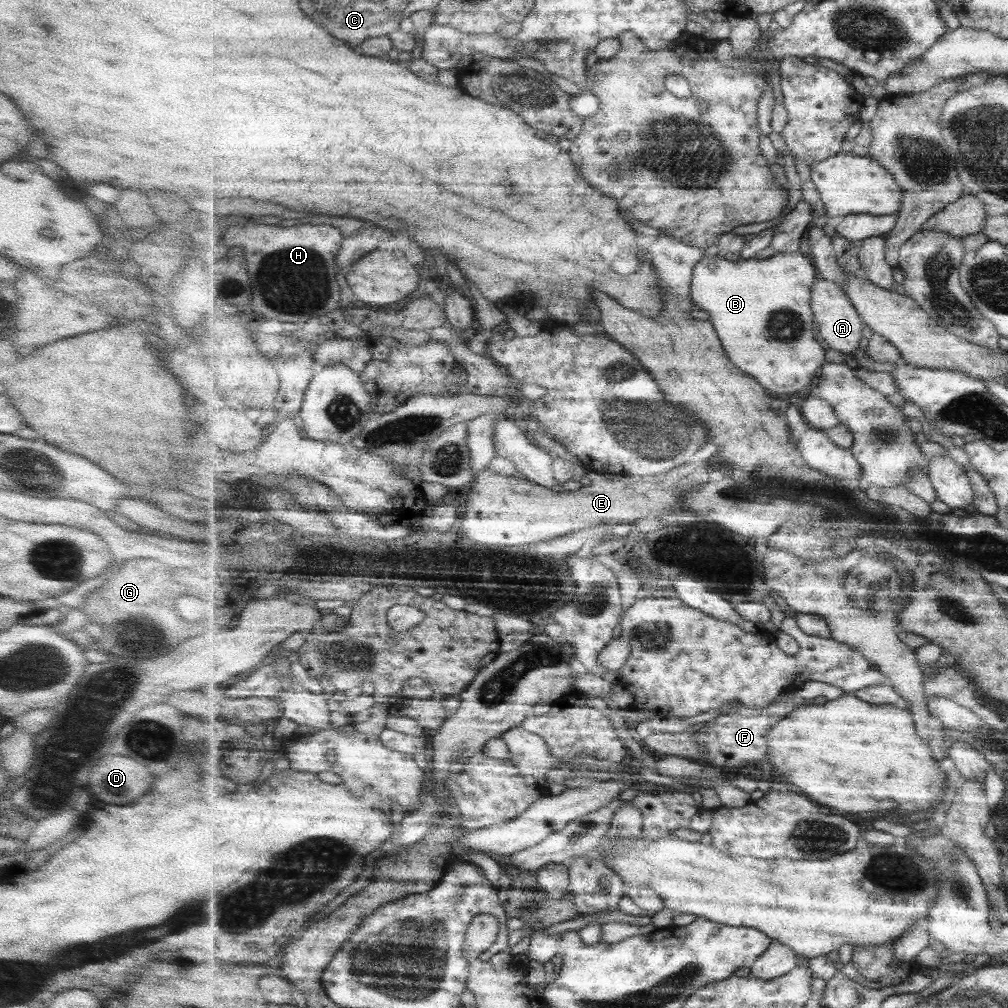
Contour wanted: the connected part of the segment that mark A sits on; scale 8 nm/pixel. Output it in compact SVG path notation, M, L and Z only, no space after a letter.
M821 278L816 281L812 290L812 309L814 319L817 321L818 334L821 335L822 342L825 342L828 348L837 350L851 362L855 350L865 346L863 318L852 304L843 287L835 282Z

